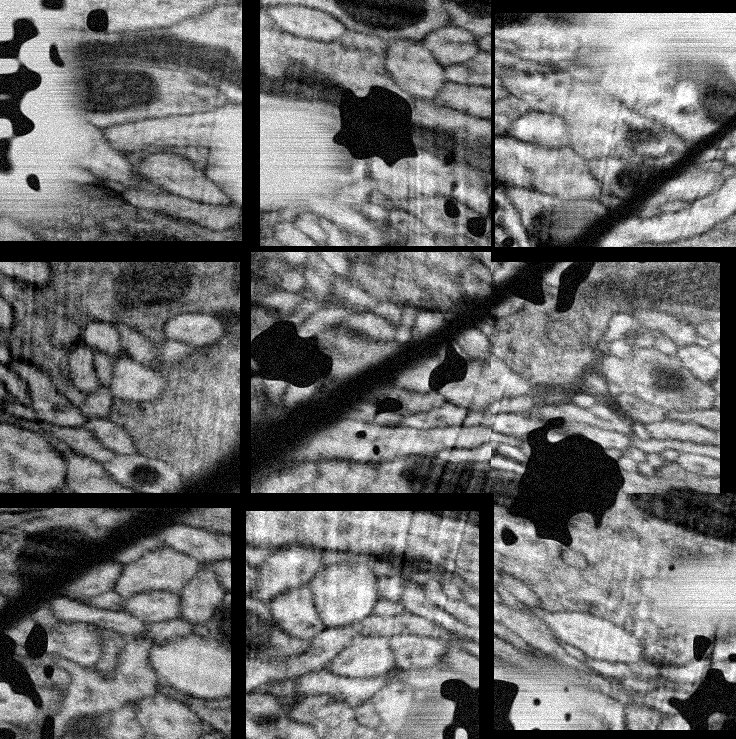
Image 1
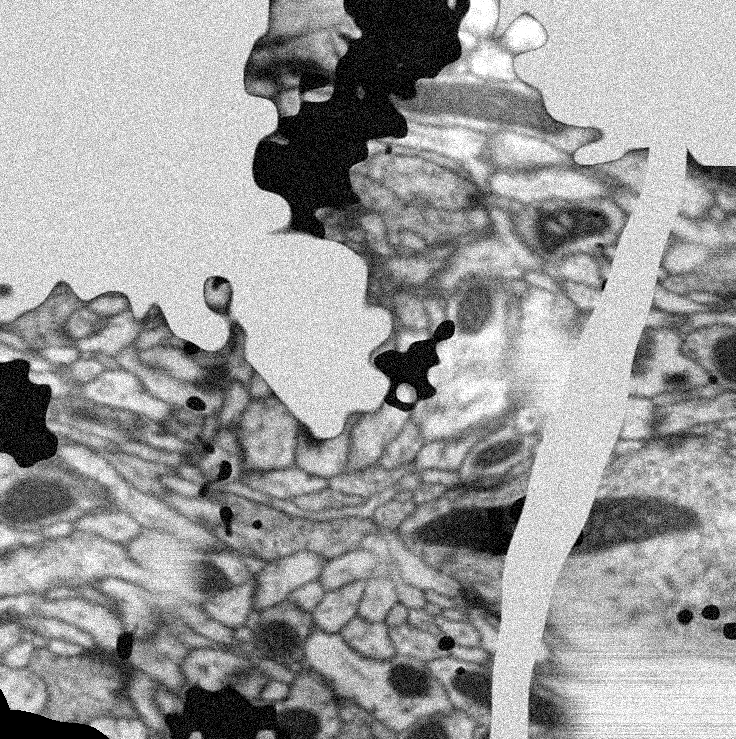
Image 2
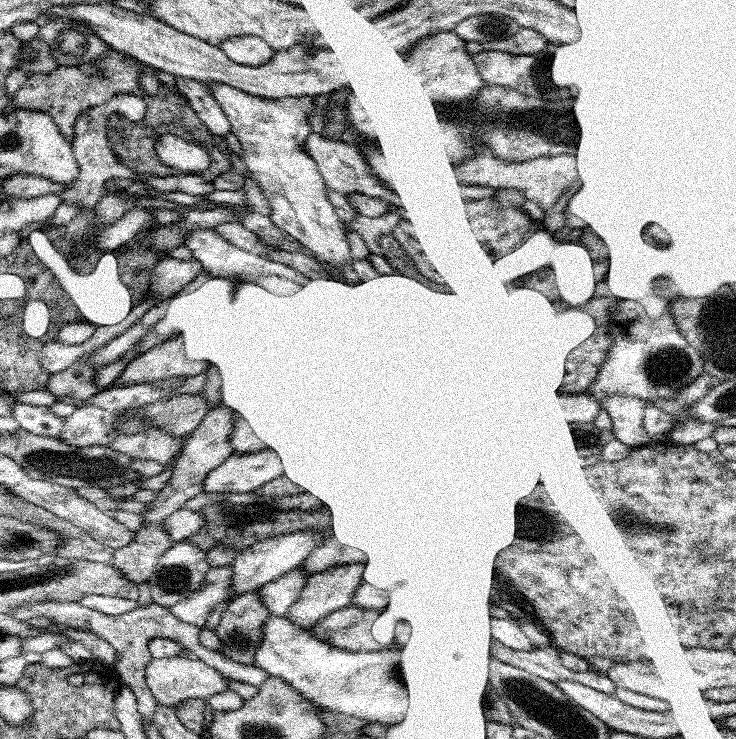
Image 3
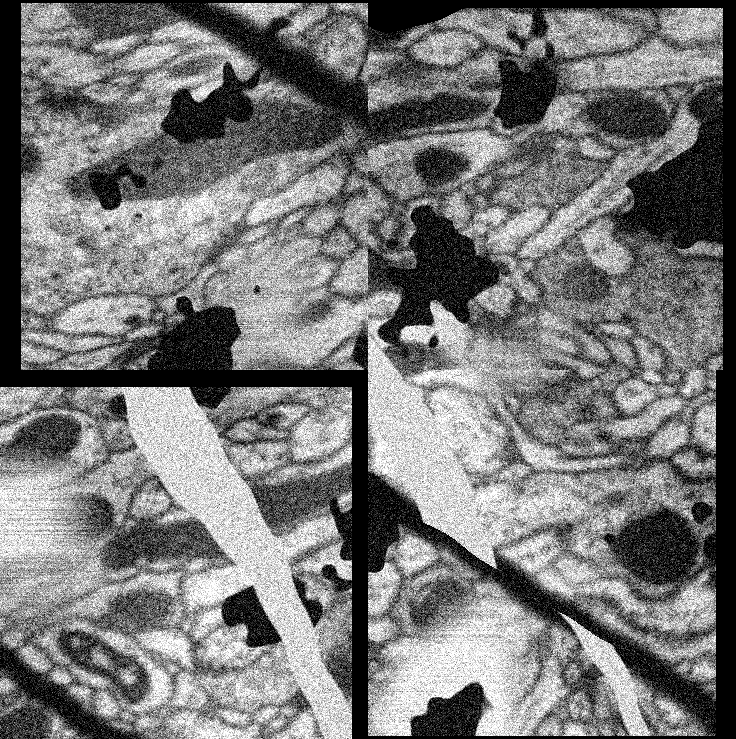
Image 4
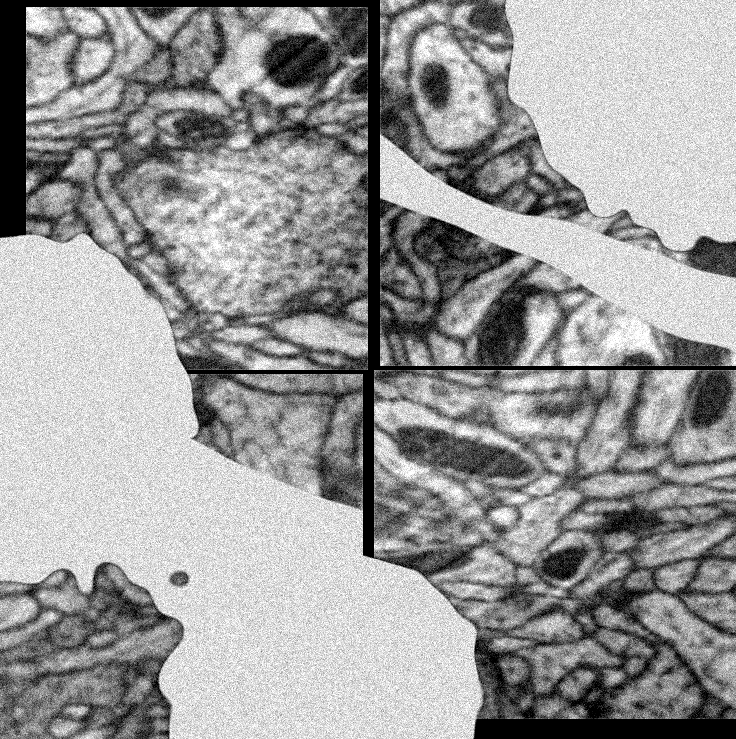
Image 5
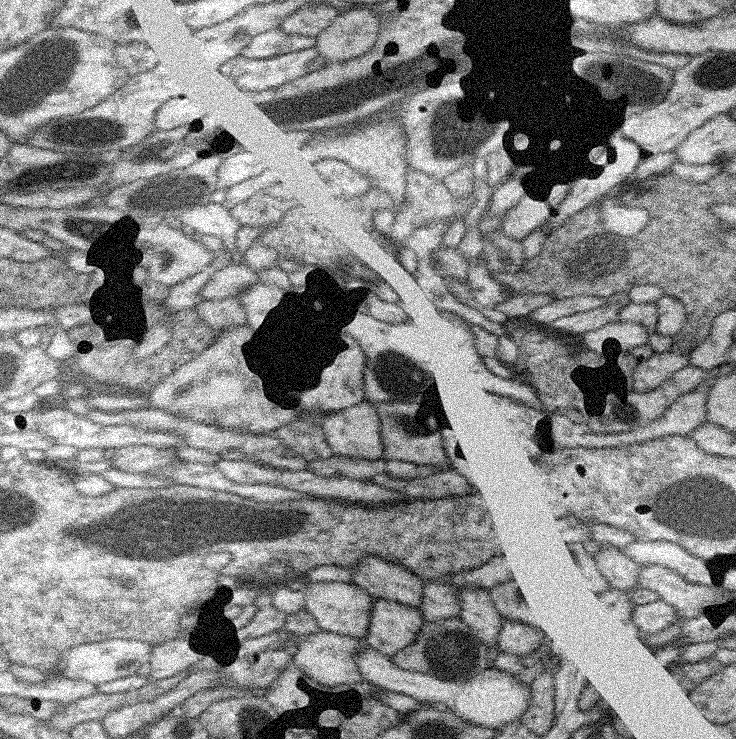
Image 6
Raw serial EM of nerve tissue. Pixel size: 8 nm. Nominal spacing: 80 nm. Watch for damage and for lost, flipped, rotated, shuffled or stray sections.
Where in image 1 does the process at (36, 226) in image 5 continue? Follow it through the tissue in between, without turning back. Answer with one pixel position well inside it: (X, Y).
(299, 615)

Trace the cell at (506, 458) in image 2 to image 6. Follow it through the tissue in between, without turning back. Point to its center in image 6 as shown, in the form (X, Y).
(137, 459)

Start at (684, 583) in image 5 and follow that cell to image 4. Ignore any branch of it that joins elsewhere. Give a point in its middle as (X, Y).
(413, 554)

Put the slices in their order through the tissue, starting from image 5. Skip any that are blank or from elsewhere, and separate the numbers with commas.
5, 3, 2, 4, 6, 1

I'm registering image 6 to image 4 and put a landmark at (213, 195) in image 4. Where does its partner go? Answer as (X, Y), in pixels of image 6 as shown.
(182, 565)

